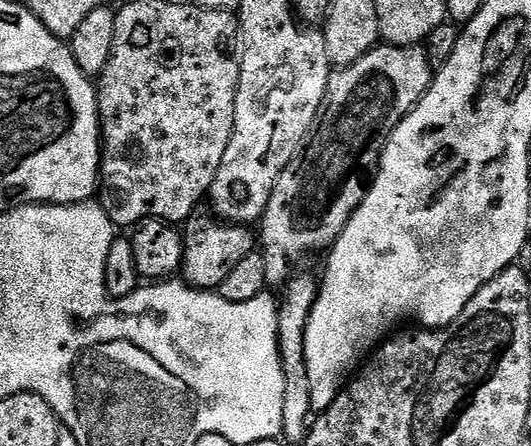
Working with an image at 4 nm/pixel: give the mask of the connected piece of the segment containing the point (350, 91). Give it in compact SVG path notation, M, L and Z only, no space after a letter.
M380 44L365 56L361 56L361 60L357 60L353 65L336 69L332 73L329 84L325 88L325 100L319 109L319 117L315 119L313 133L310 135L301 156L296 157L294 162L289 163L285 168L285 172L281 172L281 176L269 196L269 204L265 208L262 219L257 226L257 242L261 247L261 253L265 260L265 280L268 287L274 288L274 286L279 285L279 287L282 287L284 284L290 282L297 268L299 268L295 266L301 265L310 254L321 253L320 255L322 255L324 252L330 251L331 247L338 243L341 232L345 232L345 224L349 224L353 212L357 212L357 208L365 200L367 188L373 181L373 172L378 171L379 162L383 158L383 150L387 147L389 136L395 131L397 124L401 124L401 120L407 117L407 113L427 95L427 89L431 86L432 77L433 67L431 61L427 58L426 49L422 45L388 46Z

